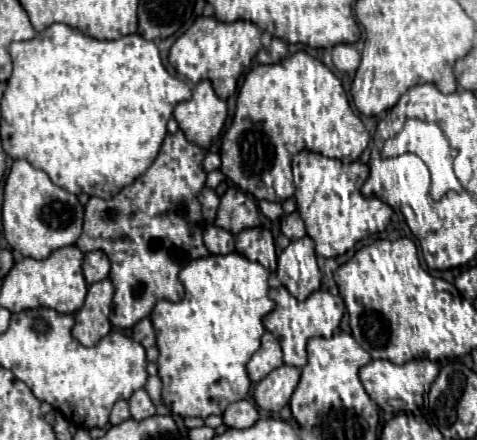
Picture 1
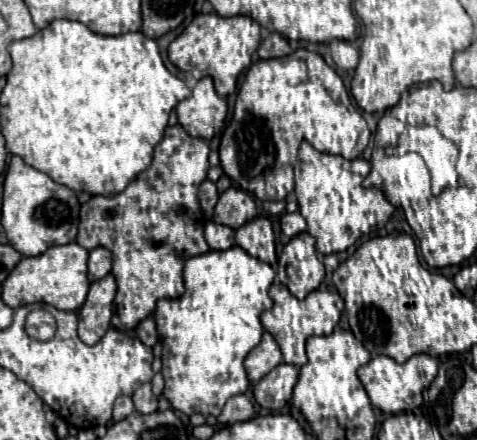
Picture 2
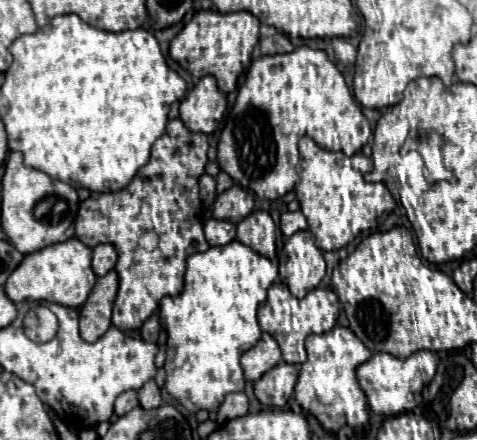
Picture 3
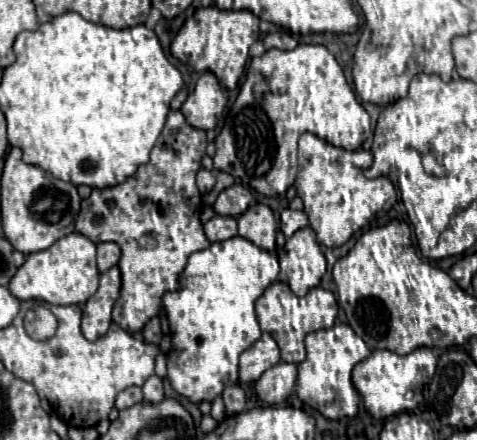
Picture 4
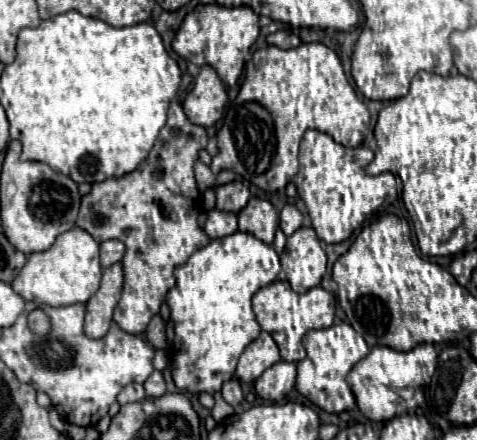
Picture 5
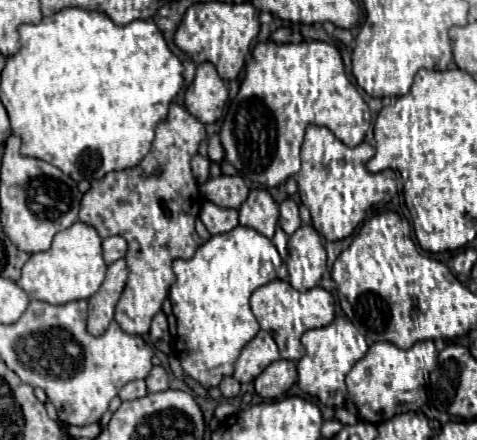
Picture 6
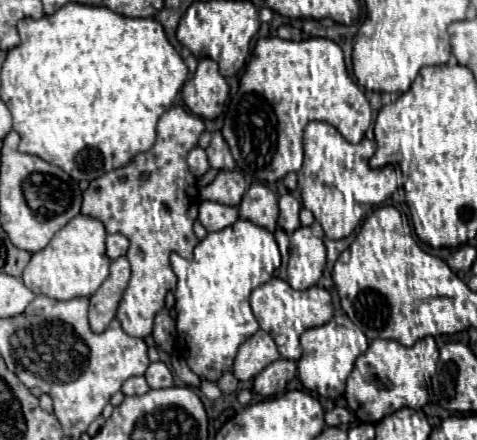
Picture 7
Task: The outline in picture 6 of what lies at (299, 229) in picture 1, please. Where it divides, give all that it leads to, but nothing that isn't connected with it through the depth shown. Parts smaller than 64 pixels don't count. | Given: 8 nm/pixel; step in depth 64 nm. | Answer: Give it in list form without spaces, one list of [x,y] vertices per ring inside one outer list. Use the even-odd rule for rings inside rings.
[[[286,198],[280,202],[280,228],[286,234],[296,232],[302,226],[300,216],[298,216],[298,204],[292,198]]]

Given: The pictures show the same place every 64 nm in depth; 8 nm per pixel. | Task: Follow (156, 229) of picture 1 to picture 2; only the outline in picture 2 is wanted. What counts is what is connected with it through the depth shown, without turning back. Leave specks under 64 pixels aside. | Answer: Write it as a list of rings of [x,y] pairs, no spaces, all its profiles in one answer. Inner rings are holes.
[[[180,124],[168,126],[164,138],[154,148],[152,164],[144,172],[140,172],[140,176],[136,176],[136,180],[132,180],[128,188],[124,188],[124,192],[114,196],[92,196],[86,204],[82,204],[76,242],[88,250],[104,246],[114,256],[112,274],[116,276],[118,284],[112,316],[114,328],[124,332],[134,330],[144,318],[148,318],[154,312],[156,302],[160,298],[182,296],[182,268],[186,260],[198,254],[206,254],[210,250],[210,246],[204,240],[204,214],[198,202],[198,186],[206,178],[208,168],[208,140],[186,134],[186,130]]]

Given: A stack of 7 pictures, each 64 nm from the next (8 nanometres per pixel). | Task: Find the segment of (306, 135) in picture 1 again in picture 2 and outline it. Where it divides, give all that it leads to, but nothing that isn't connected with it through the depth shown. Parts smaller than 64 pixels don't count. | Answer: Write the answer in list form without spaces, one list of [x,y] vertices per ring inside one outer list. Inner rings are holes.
[[[298,48],[282,58],[258,60],[246,72],[234,116],[222,132],[220,166],[224,174],[256,198],[284,200],[294,188],[294,165],[303,140],[320,152],[354,160],[364,152],[371,135],[366,120],[350,106],[340,76],[320,54]]]

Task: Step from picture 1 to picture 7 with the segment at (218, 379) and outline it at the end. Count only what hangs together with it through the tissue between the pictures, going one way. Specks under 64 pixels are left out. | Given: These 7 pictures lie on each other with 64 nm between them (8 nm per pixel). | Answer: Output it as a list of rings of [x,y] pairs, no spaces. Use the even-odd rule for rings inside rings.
[[[238,218],[232,226],[226,226],[218,232],[208,232],[208,236],[196,244],[192,260],[184,260],[176,252],[172,252],[170,264],[172,264],[174,274],[178,276],[176,330],[182,342],[182,354],[188,366],[192,368],[192,372],[196,372],[204,380],[216,382],[222,376],[222,372],[232,370],[238,346],[258,330],[258,322],[250,310],[248,296],[256,286],[270,280],[274,270],[281,265],[281,255],[278,252],[276,238],[270,230],[250,220]]]

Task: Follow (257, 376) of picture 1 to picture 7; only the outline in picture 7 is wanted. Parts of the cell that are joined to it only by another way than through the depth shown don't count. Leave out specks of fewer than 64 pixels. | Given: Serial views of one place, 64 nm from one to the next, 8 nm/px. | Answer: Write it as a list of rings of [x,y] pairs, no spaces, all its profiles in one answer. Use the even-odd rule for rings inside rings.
[[[258,330],[252,338],[240,344],[238,354],[234,358],[234,376],[242,382],[252,380],[256,374],[260,374],[270,362],[278,360],[278,348],[272,340],[272,336],[264,330]]]

